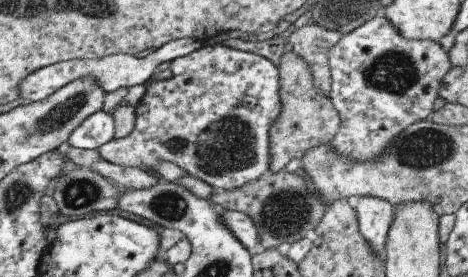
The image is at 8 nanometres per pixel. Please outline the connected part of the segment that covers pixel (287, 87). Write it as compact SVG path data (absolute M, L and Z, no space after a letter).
M292 51L283 54L278 74L281 113L269 130L269 151L272 151L272 161L268 165L268 170L271 173L279 173L293 158L301 159L308 149L331 143L341 123L330 98L315 85L311 68L305 60Z

